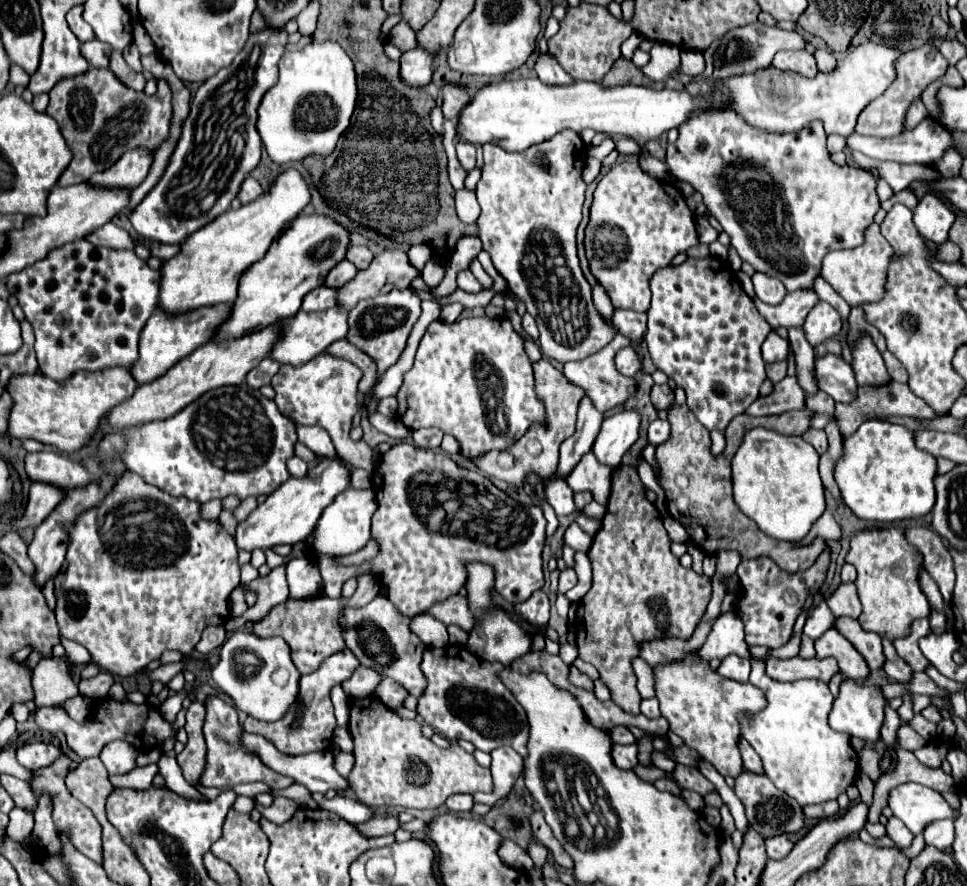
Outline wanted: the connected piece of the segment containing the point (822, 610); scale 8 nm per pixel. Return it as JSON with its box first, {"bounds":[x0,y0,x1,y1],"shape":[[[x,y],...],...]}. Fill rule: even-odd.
{"bounds":[805,600,833,640],"shape":[[[821,600],[809,614],[807,614],[807,622],[805,622],[805,634],[813,640],[817,640],[823,632],[827,632],[833,626],[833,612],[827,608],[827,602]]]}

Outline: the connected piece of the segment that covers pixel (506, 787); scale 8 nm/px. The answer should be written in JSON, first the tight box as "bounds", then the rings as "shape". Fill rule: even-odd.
{"bounds":[473,746,523,806],"shape":[[[499,746],[491,752],[491,770],[493,770],[493,784],[495,790],[491,794],[473,794],[475,802],[483,802],[493,806],[499,798],[511,792],[517,776],[523,768],[523,758],[511,746]]]}

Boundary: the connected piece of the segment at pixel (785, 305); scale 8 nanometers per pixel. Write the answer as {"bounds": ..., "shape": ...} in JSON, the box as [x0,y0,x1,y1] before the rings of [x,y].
{"bounds":[755,292,817,328],"shape":[[[791,292],[785,296],[785,300],[777,306],[769,306],[761,300],[755,300],[759,314],[771,324],[771,328],[799,328],[803,326],[805,316],[809,310],[817,304],[815,292]]]}

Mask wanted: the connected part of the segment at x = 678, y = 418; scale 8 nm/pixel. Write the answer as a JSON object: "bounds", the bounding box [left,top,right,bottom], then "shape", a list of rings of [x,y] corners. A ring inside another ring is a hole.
{"bounds":[655,404,825,572],"shape":[[[673,404],[669,410],[669,424],[671,424],[671,438],[657,446],[655,458],[657,458],[657,482],[665,492],[667,500],[667,510],[673,520],[677,520],[693,540],[697,548],[701,548],[705,554],[715,556],[721,550],[735,550],[741,554],[741,560],[751,560],[751,558],[761,558],[767,556],[771,558],[781,570],[785,572],[803,572],[807,570],[819,552],[825,548],[823,538],[815,538],[807,546],[799,546],[793,542],[785,540],[775,540],[767,536],[765,532],[759,530],[759,526],[739,512],[737,504],[731,500],[731,456],[735,454],[735,448],[739,448],[743,432],[747,428],[763,426],[763,428],[773,428],[779,434],[803,434],[809,430],[809,416],[813,412],[809,410],[799,410],[799,412],[783,412],[783,414],[773,414],[773,416],[749,416],[749,414],[739,414],[735,416],[729,426],[727,426],[727,446],[719,456],[713,456],[711,452],[711,438],[709,430],[699,424],[699,420],[689,414],[681,412],[681,406]]]}

